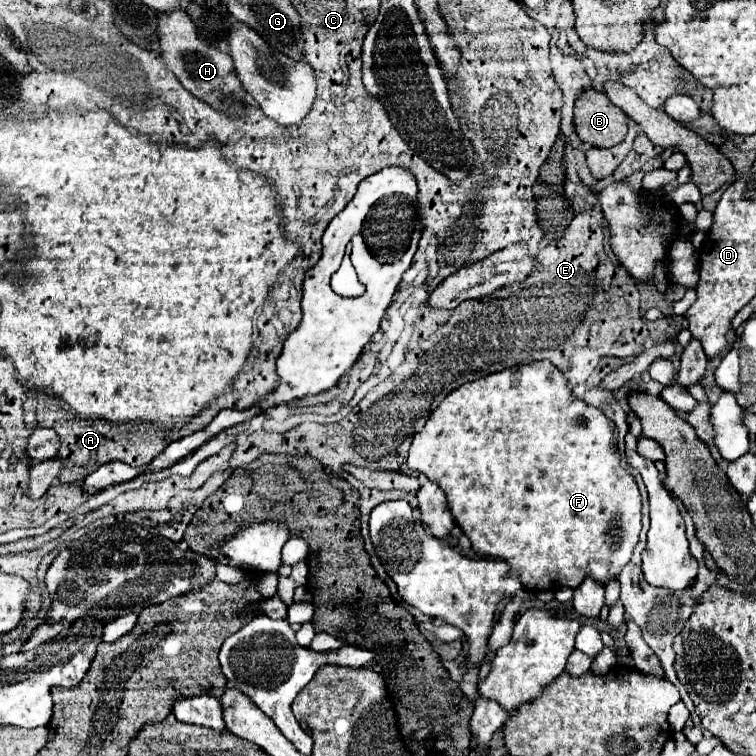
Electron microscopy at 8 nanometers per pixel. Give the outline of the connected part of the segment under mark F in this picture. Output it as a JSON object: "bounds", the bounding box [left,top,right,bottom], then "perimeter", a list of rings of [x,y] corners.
{"bounds":[408,360,642,594],"perimeter":[[[538,360],[538,362],[530,362],[530,364],[504,368],[500,372],[488,374],[480,380],[466,382],[458,390],[452,390],[442,400],[442,404],[434,410],[434,414],[428,418],[422,432],[418,432],[414,436],[412,446],[410,446],[410,454],[408,454],[408,468],[424,474],[428,480],[436,482],[444,490],[444,494],[448,498],[448,508],[450,508],[456,524],[470,538],[472,550],[478,556],[506,560],[510,564],[510,574],[518,576],[522,586],[528,592],[534,592],[534,594],[544,592],[544,590],[556,592],[564,586],[576,588],[588,576],[600,584],[606,584],[612,578],[618,578],[622,568],[632,558],[634,546],[638,544],[638,534],[642,528],[642,524],[640,524],[640,510],[642,510],[640,490],[638,490],[632,474],[628,474],[620,466],[616,436],[618,436],[616,424],[610,418],[606,418],[598,408],[588,406],[584,400],[578,400],[572,394],[568,380],[560,368],[556,368],[550,360]]]}

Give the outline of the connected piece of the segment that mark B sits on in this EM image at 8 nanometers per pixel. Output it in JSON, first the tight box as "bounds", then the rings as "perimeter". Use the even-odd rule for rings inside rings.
{"bounds":[574,88,628,148],"perimeter":[[[592,88],[576,100],[574,124],[580,140],[594,148],[616,146],[628,132],[628,116],[604,92]]]}

